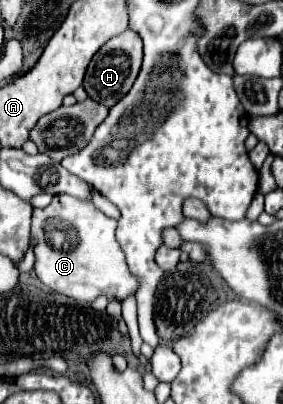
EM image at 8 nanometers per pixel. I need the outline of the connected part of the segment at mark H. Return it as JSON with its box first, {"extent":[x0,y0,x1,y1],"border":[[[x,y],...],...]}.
{"extent":[83,29,143,107],"border":[[[131,29],[109,39],[105,43],[105,47],[101,47],[93,55],[93,59],[87,67],[87,73],[83,79],[83,87],[85,87],[87,95],[105,107],[113,107],[113,103],[119,103],[133,87],[133,83],[139,75],[139,69],[141,69],[141,59],[143,59],[143,45],[141,45],[139,35],[133,33]]]}

